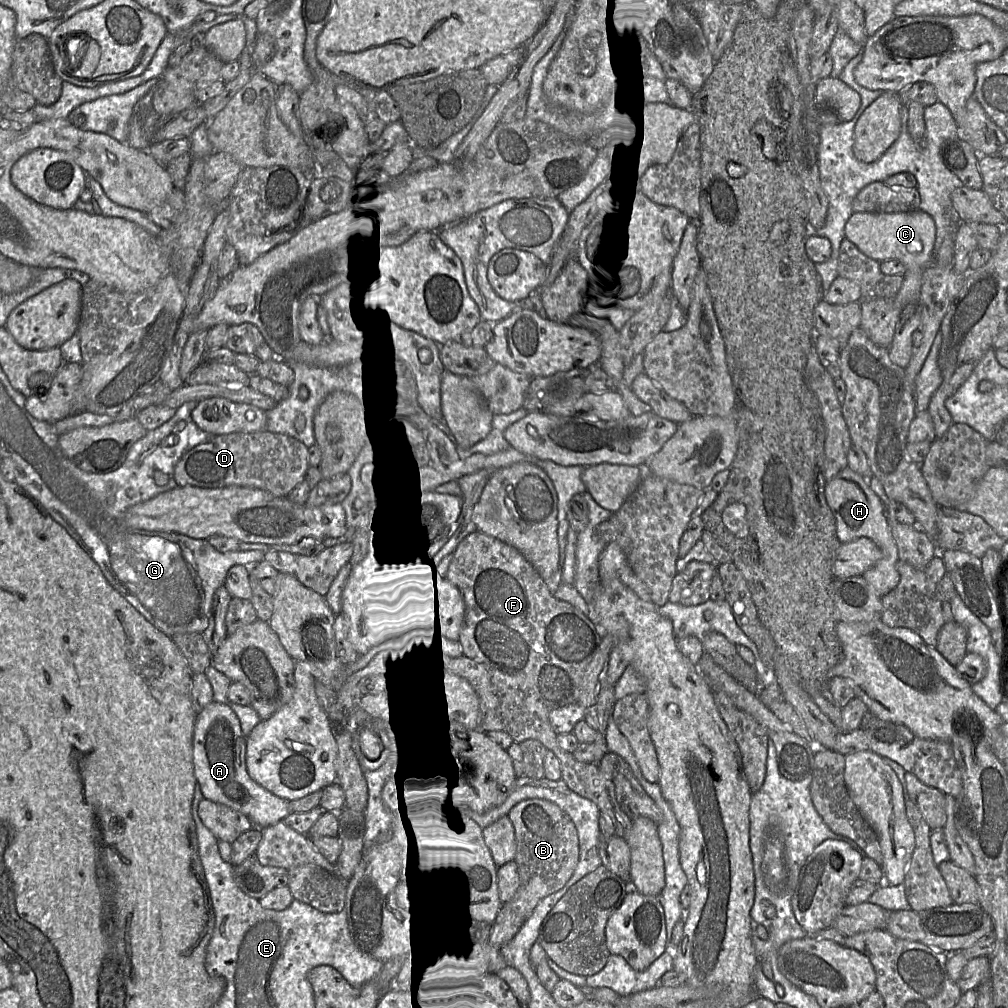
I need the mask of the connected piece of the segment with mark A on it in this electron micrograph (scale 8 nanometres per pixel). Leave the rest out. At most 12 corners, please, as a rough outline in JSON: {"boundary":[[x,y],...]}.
{"boundary":[[197,713],[193,765],[204,798],[267,828],[289,801],[249,776],[237,714]]}

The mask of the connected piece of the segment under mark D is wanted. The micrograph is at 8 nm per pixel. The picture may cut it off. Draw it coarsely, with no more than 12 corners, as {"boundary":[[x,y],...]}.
{"boundary":[[270,431],[214,436],[184,453],[178,486],[287,497],[309,448]]}

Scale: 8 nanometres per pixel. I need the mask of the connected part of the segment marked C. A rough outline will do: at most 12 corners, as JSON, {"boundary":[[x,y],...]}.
{"boundary":[[920,209],[853,213],[845,237],[869,258],[901,261],[894,301],[920,305],[936,226]]}

